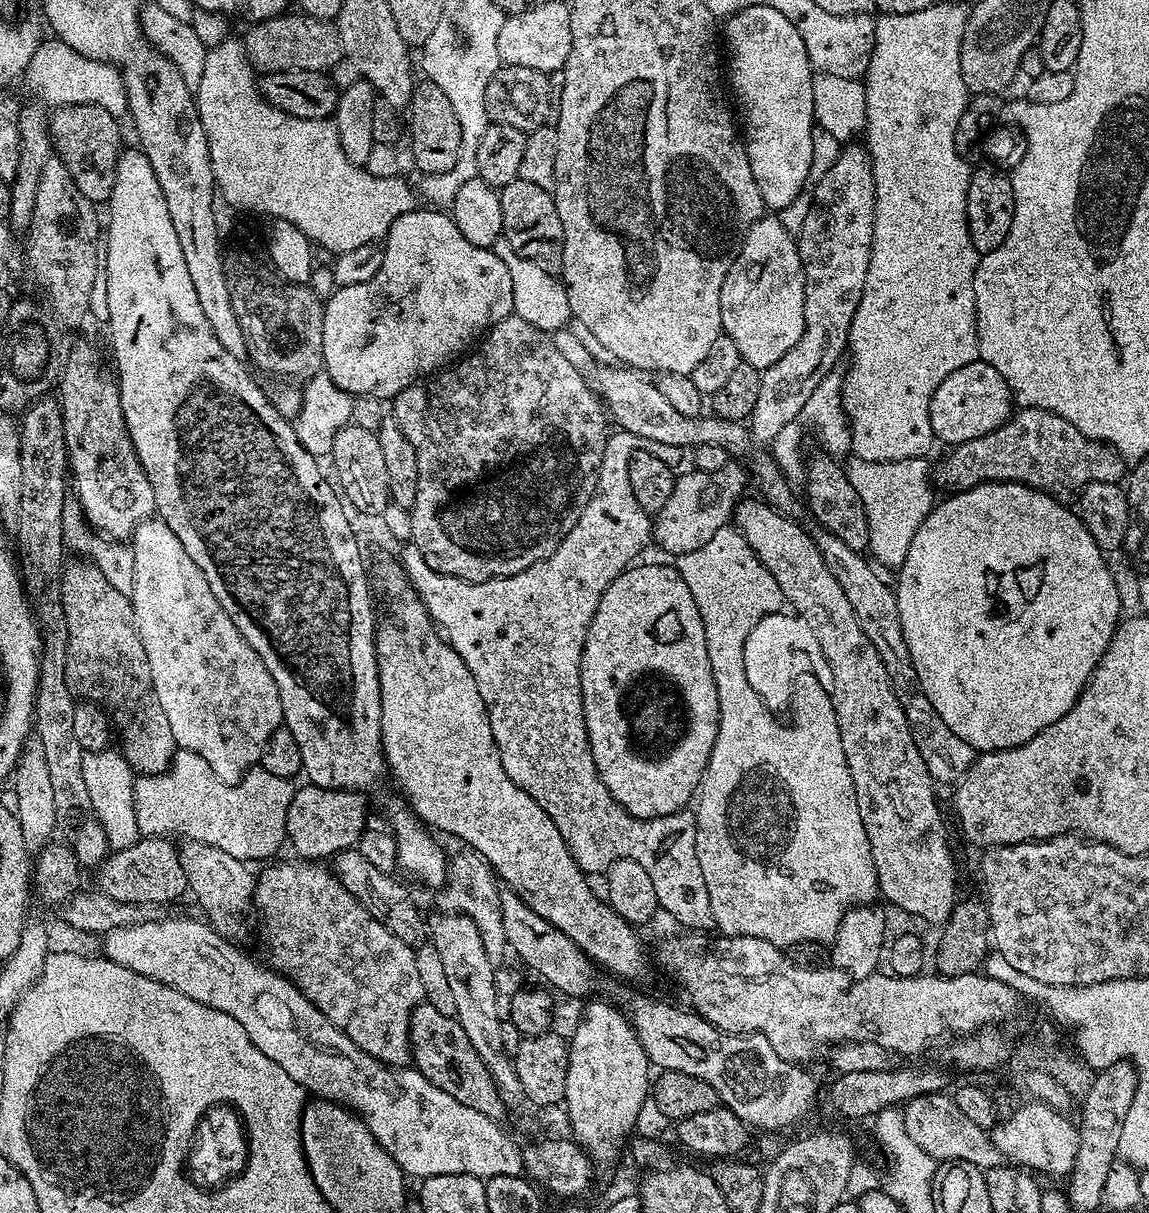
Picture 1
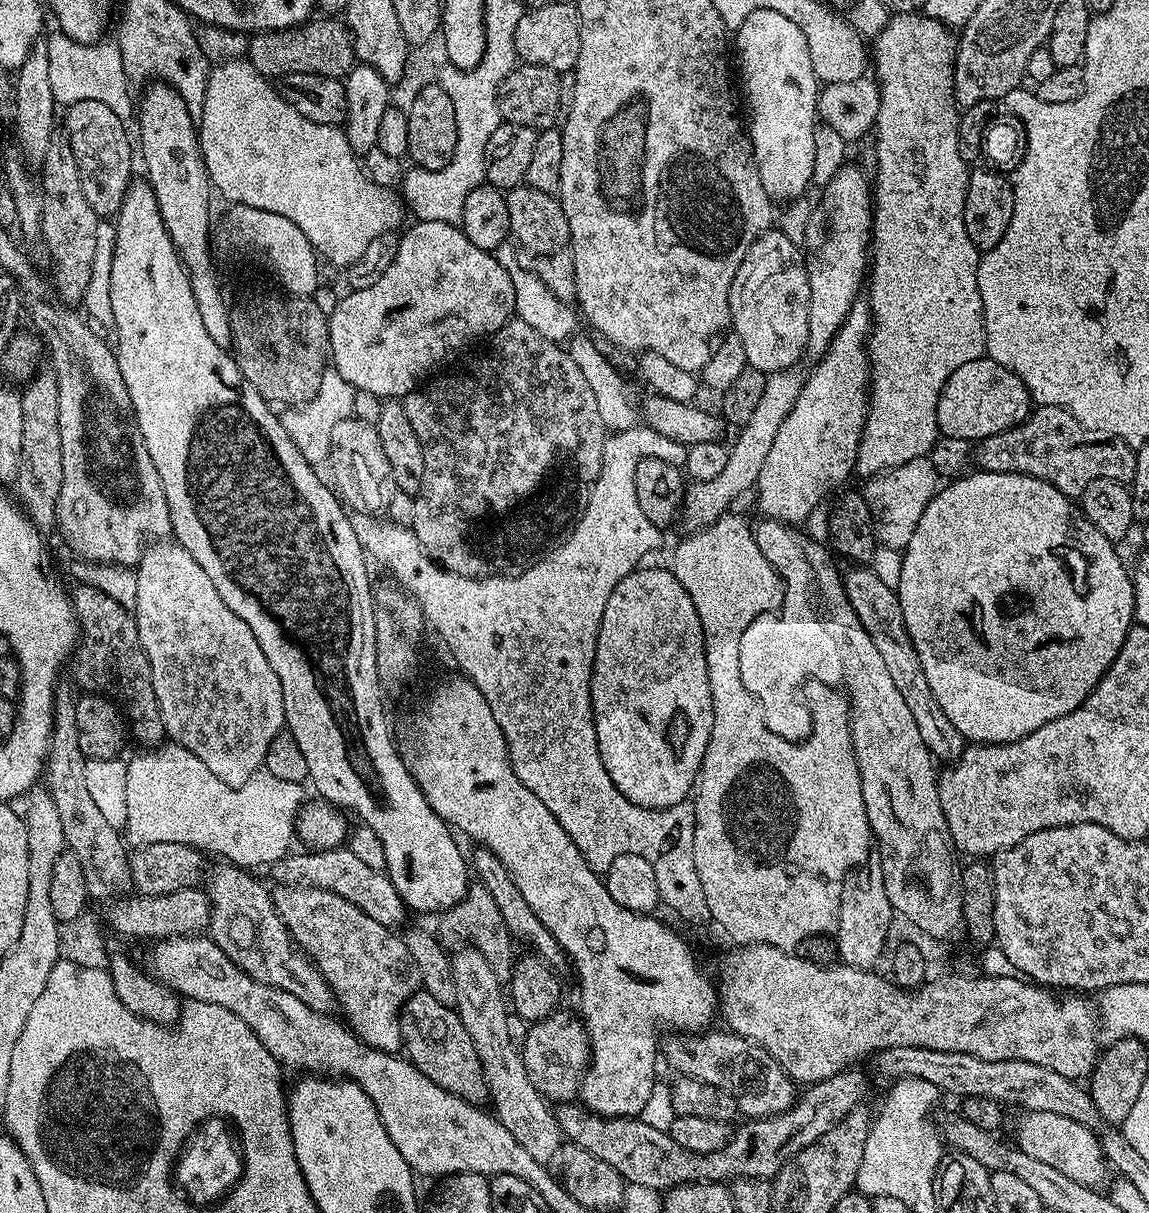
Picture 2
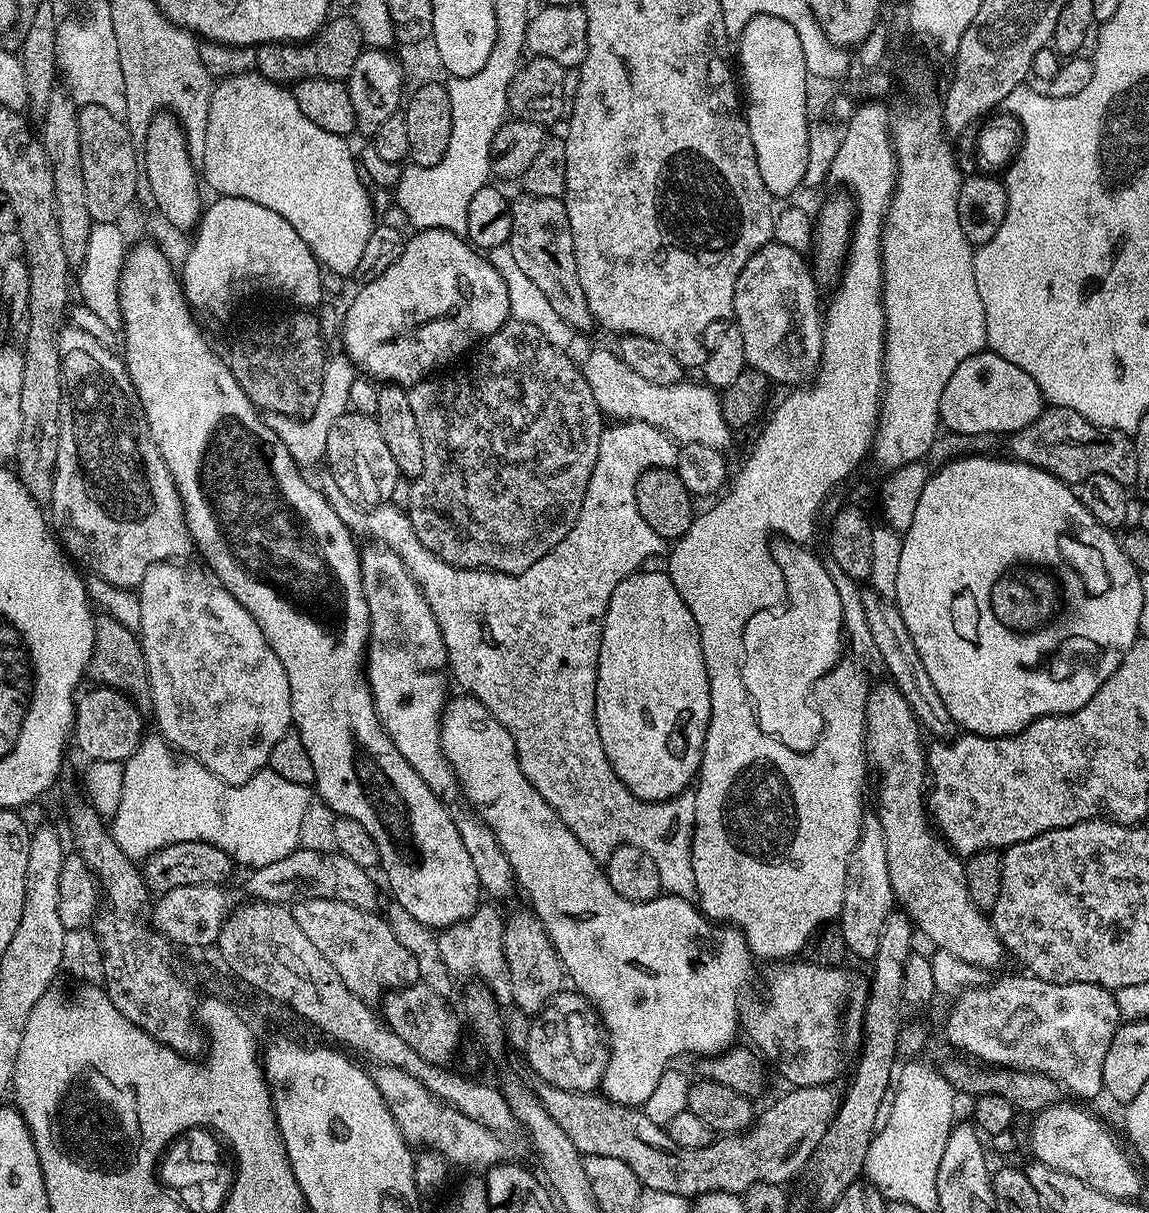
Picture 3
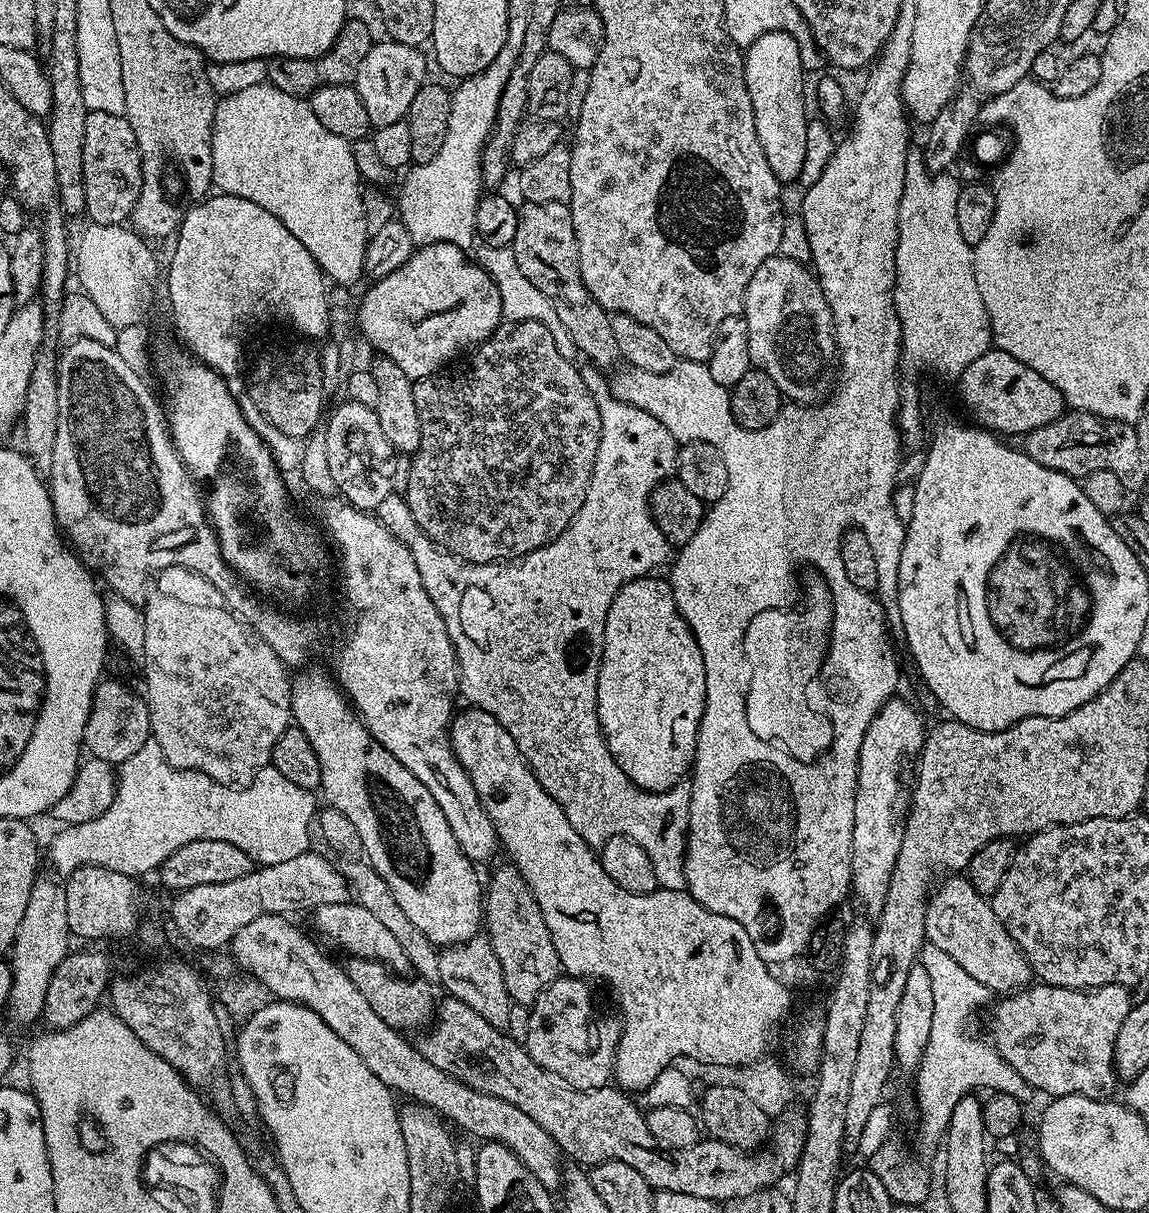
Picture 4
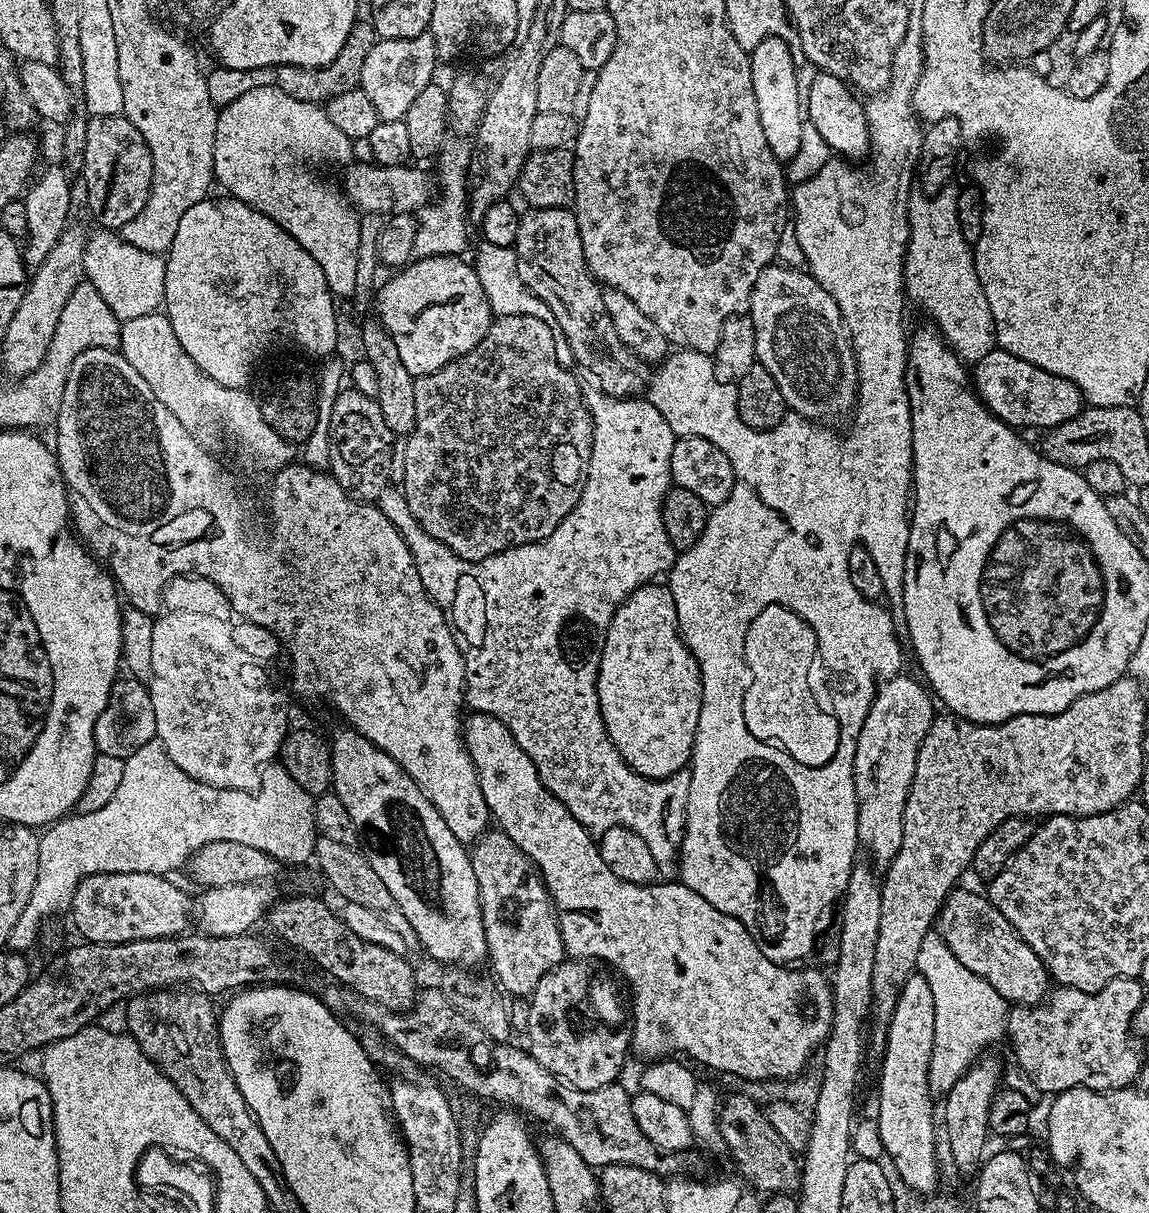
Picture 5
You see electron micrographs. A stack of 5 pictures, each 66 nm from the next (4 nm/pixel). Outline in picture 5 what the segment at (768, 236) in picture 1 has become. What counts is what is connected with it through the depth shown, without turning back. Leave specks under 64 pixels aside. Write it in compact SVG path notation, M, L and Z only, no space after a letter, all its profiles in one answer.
M773 262L758 274L758 282L754 282L752 297L748 303L747 315L754 322L754 338L756 339L756 358L760 365L778 382L778 390L782 390L785 405L795 415L805 416L807 420L832 422L835 416L843 412L851 413L856 402L856 370L855 367L843 368L840 355L845 355L846 348L840 345L842 340L842 321L840 311L822 290L812 273L799 268L786 268L779 262Z

